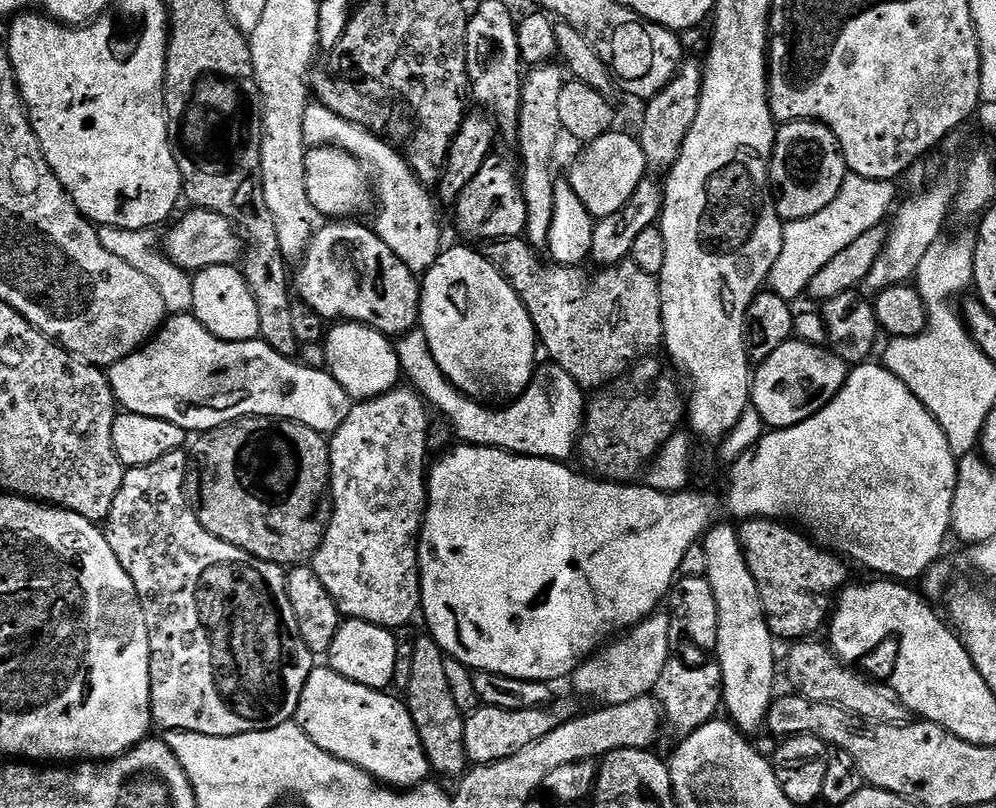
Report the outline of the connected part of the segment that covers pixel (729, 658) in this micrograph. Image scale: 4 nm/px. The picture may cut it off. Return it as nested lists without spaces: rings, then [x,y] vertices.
[[[717,523],[708,529],[702,537],[706,550],[707,579],[714,590],[714,602],[718,602],[718,642],[714,649],[714,660],[719,664],[724,683],[723,707],[727,710],[727,719],[735,724],[741,732],[753,734],[765,727],[768,708],[774,699],[772,687],[776,684],[776,648],[774,637],[762,610],[758,586],[750,574],[750,566],[744,557],[744,548],[740,544],[740,533],[735,527]]]

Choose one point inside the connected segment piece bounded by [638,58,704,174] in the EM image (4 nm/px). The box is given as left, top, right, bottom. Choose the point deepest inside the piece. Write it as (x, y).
(669, 114)

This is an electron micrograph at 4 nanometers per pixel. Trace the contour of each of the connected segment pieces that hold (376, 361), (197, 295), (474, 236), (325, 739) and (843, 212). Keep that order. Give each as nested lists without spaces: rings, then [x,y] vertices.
[[[336,322],[331,325],[324,345],[323,363],[327,371],[346,390],[353,401],[372,400],[375,396],[385,396],[401,383],[402,373],[396,345],[389,337],[365,324]]]
[[[210,266],[192,276],[194,302],[191,315],[210,334],[223,340],[254,340],[260,335],[258,307],[252,297],[247,278],[239,267]]]
[[[493,154],[474,174],[470,186],[462,190],[462,194],[454,201],[456,207],[456,228],[465,236],[465,241],[484,240],[505,240],[507,236],[525,235],[527,226],[526,202],[523,200],[521,181],[518,179],[517,169],[511,168],[499,154]]]
[[[331,666],[313,667],[310,678],[306,678],[306,686],[300,695],[298,710],[294,717],[295,723],[317,744],[326,754],[338,758],[342,762],[350,762],[358,766],[366,774],[370,774],[381,785],[397,790],[414,788],[429,779],[430,769],[426,750],[422,750],[422,742],[418,738],[418,730],[408,713],[407,703],[388,696],[387,691],[378,688],[358,686],[358,682],[350,682],[350,678],[342,678]]]
[[[848,174],[842,182],[842,190],[838,190],[838,198],[834,198],[826,210],[818,210],[818,214],[810,218],[787,221],[782,238],[782,254],[778,254],[778,262],[774,262],[768,275],[771,291],[789,302],[796,302],[800,295],[803,297],[814,274],[818,274],[818,270],[822,270],[830,258],[846,250],[846,246],[850,246],[850,242],[855,242],[861,234],[866,234],[866,230],[881,227],[889,219],[898,200],[896,187],[890,180],[871,180]]]

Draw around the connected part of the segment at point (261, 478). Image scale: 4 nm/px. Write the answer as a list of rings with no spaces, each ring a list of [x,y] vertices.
[[[245,416],[243,420],[235,420],[229,424],[223,424],[217,428],[212,428],[208,432],[199,433],[195,437],[196,440],[196,456],[194,452],[194,460],[200,463],[200,504],[198,503],[198,515],[202,526],[206,530],[210,530],[210,534],[214,534],[214,538],[222,538],[222,542],[230,542],[234,546],[238,546],[242,550],[246,550],[252,556],[256,556],[259,560],[265,560],[266,562],[274,562],[281,566],[304,566],[311,561],[313,554],[318,550],[318,546],[322,538],[324,537],[325,530],[328,529],[328,518],[332,514],[332,501],[330,499],[330,485],[332,482],[332,463],[330,462],[330,454],[328,453],[328,440],[325,433],[318,430],[310,430],[310,426],[302,426],[298,422],[293,420],[273,420],[271,416]]]

